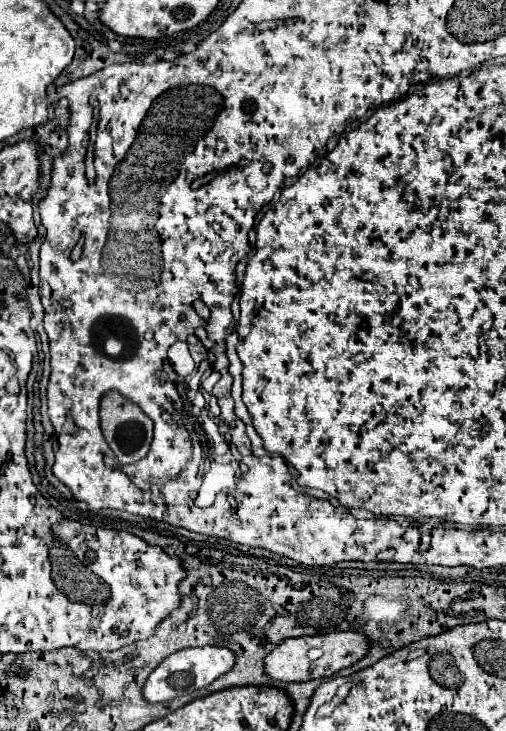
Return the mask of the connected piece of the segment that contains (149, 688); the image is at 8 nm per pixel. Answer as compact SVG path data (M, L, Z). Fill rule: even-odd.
M208 645L208 647L180 649L180 651L172 653L172 655L168 655L150 673L150 677L142 685L142 697L148 699L150 703L160 703L160 701L176 699L180 695L186 695L186 693L192 693L196 689L202 689L202 687L210 685L214 679L218 679L220 675L224 675L228 669L232 669L232 665L234 665L234 655L226 647Z

